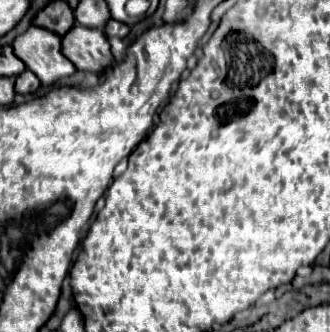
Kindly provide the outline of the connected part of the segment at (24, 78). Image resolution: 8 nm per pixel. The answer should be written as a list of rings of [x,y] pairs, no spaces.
[[[24,70],[18,78],[16,78],[16,92],[18,94],[28,94],[28,92],[34,92],[36,88],[40,86],[40,80],[34,76],[34,72],[30,70]]]

